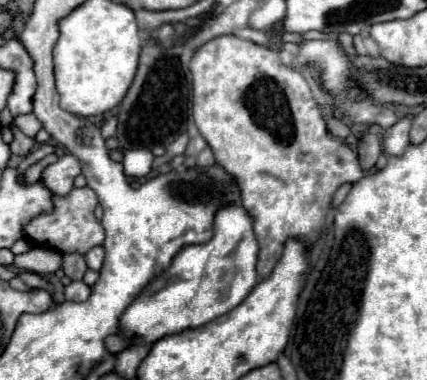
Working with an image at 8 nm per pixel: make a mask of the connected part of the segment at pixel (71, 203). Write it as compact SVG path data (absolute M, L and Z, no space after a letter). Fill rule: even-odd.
M90 187L72 189L66 195L52 195L54 209L46 215L38 215L28 221L24 227L24 237L28 241L34 241L38 247L56 249L60 253L86 253L88 249L102 245L104 231L102 225L94 219L94 207L98 205L98 197L94 201L96 193Z

